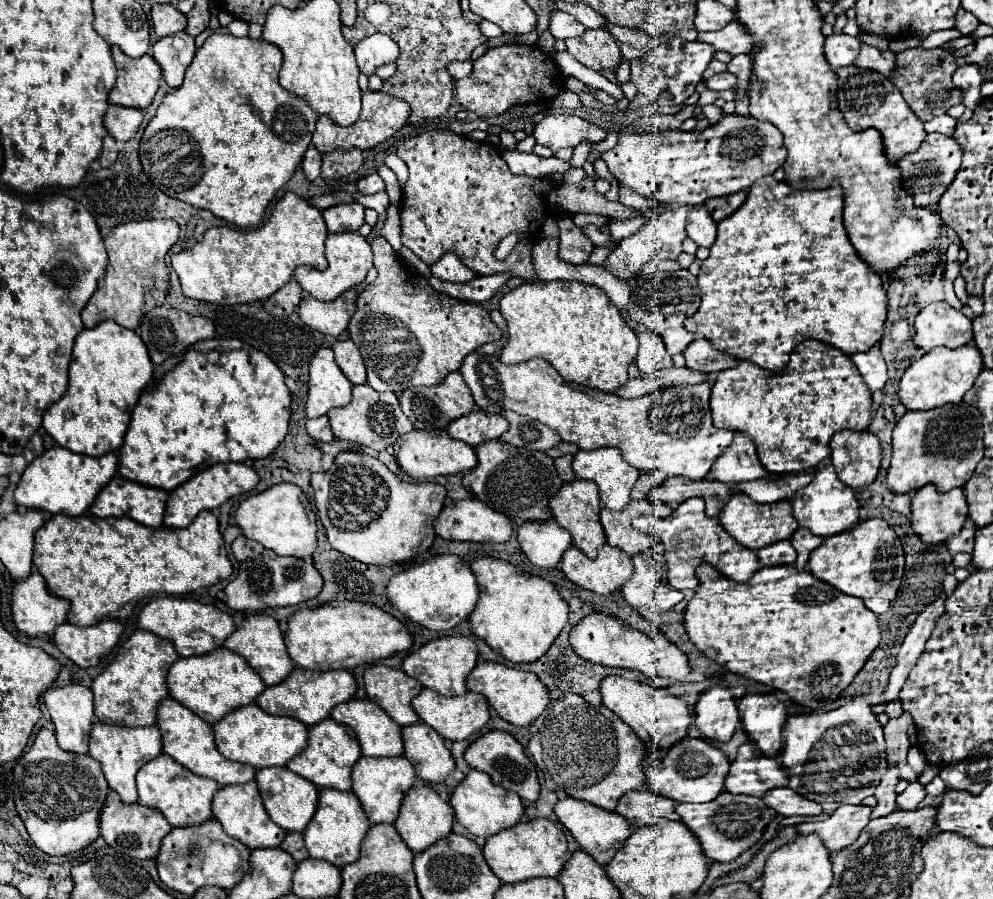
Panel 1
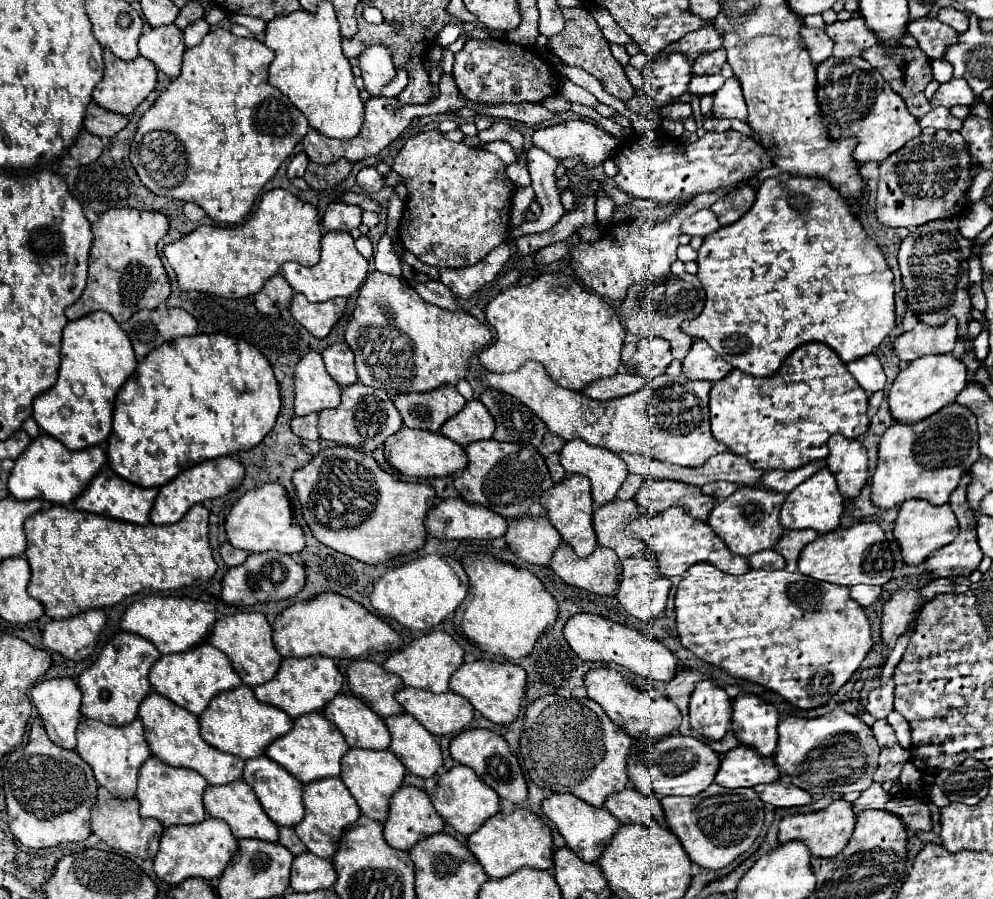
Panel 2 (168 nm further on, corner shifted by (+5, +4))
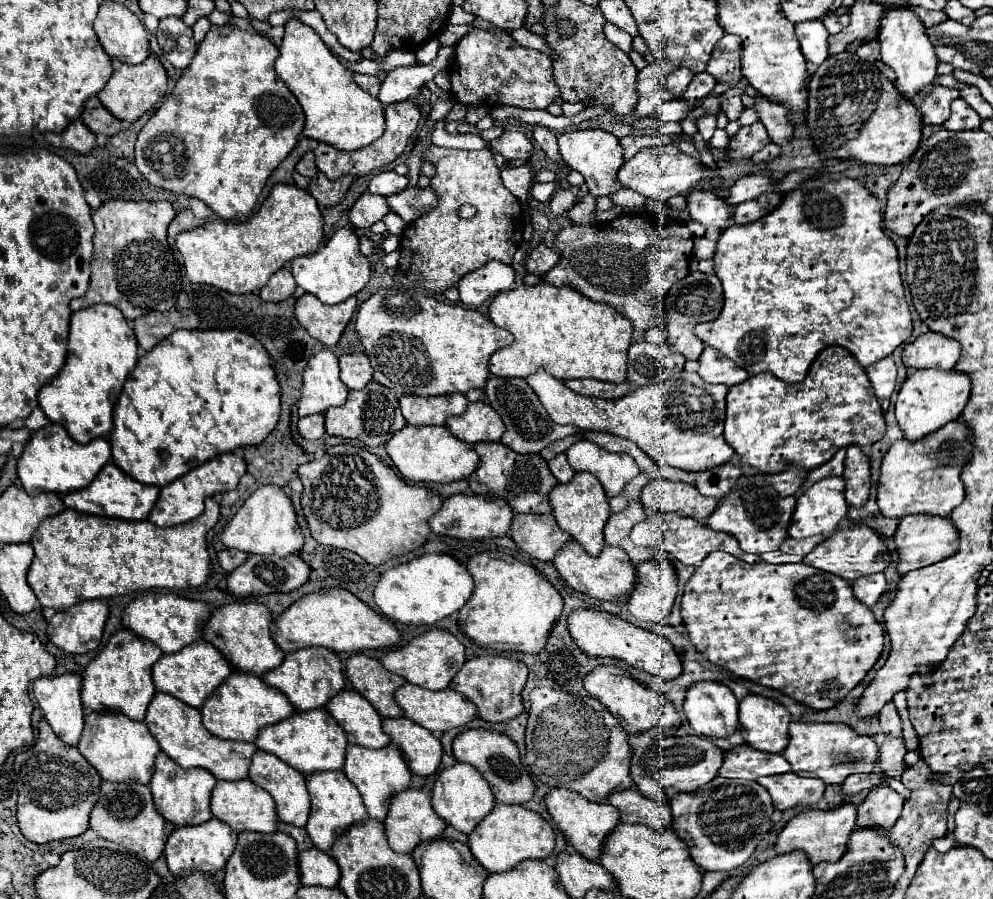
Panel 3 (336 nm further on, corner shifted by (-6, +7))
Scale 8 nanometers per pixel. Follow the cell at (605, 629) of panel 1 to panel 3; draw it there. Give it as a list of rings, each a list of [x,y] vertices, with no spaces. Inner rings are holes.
[[[576,608],[570,612],[568,630],[572,640],[578,644],[578,648],[588,656],[610,656],[618,658],[638,670],[644,670],[648,674],[654,674],[662,680],[674,680],[682,674],[682,662],[674,648],[658,634],[638,628],[614,614],[592,610],[592,608]]]

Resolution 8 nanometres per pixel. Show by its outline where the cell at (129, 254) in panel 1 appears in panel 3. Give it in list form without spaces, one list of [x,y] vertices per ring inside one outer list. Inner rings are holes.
[[[108,200],[96,208],[92,212],[96,234],[90,288],[82,298],[70,302],[72,312],[94,304],[112,304],[122,310],[124,318],[136,320],[152,310],[170,310],[180,290],[178,262],[166,242],[166,228],[174,216],[176,212],[170,202]]]

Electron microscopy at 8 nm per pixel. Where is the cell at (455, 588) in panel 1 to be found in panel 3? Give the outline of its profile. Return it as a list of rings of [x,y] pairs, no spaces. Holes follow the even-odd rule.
[[[424,554],[386,570],[374,588],[374,602],[390,620],[414,626],[434,626],[442,618],[458,612],[472,596],[472,590],[474,582],[464,564],[448,554]]]

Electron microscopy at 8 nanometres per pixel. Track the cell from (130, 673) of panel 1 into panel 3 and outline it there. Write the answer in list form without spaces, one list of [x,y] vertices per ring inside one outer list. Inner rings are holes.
[[[120,628],[106,644],[106,648],[88,664],[82,676],[80,700],[84,708],[94,712],[122,712],[132,720],[144,720],[148,702],[156,694],[152,684],[152,666],[162,656],[160,648],[132,634],[128,628]]]

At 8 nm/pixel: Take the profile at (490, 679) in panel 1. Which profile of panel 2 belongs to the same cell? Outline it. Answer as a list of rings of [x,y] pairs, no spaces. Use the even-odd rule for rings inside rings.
[[[479,659],[473,663],[463,663],[453,673],[449,687],[451,691],[467,697],[469,703],[489,721],[507,725],[507,723],[513,723],[523,709],[525,695],[527,695],[527,677],[525,677],[525,669],[521,669],[519,665]]]

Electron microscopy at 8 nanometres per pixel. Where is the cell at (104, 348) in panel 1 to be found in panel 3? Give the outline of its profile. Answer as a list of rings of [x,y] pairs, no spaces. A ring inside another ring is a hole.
[[[96,304],[70,316],[68,358],[62,370],[40,388],[38,402],[50,422],[60,422],[76,442],[90,442],[112,430],[114,402],[138,362],[132,328],[116,306]]]

